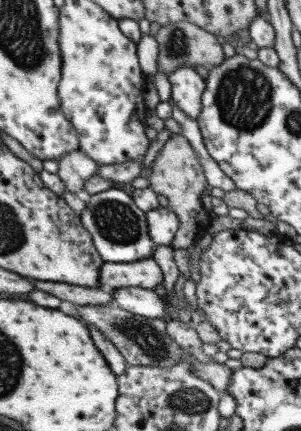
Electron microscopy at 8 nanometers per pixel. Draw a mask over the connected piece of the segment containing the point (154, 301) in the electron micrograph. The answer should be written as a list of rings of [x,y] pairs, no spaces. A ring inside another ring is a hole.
[[[140,287],[116,288],[111,291],[113,304],[134,314],[151,319],[168,319],[168,303],[157,296],[152,289]]]

